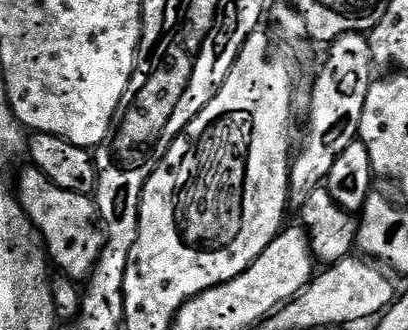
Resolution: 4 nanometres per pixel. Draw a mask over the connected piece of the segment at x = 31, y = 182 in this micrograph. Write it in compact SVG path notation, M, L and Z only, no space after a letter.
M27 168L20 176L19 186L17 178L17 197L29 220L39 230L54 269L72 280L90 278L107 239L94 197L57 188L53 180L49 180L40 170L34 168Z

